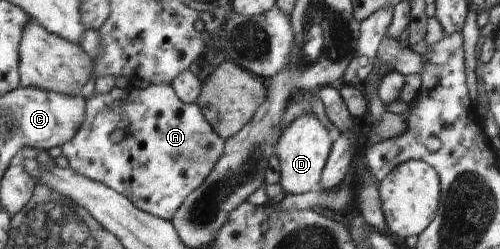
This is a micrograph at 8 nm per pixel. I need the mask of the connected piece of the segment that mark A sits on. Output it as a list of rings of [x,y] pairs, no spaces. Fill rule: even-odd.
[[[152,83],[150,86],[144,89],[137,88],[118,88],[114,87],[108,93],[101,93],[100,91],[94,91],[92,96],[87,99],[87,120],[83,125],[83,128],[78,132],[75,139],[69,141],[66,145],[63,145],[63,155],[69,159],[69,165],[76,169],[78,173],[86,175],[88,178],[92,178],[96,181],[104,182],[104,185],[110,186],[116,193],[124,194],[124,197],[129,197],[144,213],[152,214],[154,217],[164,218],[166,221],[171,221],[178,211],[180,205],[184,203],[184,200],[199,188],[204,183],[204,180],[211,175],[212,169],[223,157],[223,149],[226,147],[226,141],[215,132],[215,128],[211,125],[211,122],[203,116],[202,107],[197,103],[188,104],[184,102],[175,89],[166,83]],[[116,130],[123,130],[124,137],[119,143],[115,143],[111,139],[111,135]]]

